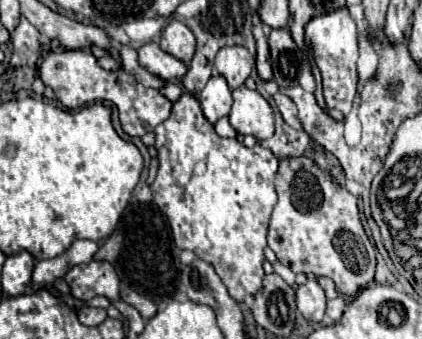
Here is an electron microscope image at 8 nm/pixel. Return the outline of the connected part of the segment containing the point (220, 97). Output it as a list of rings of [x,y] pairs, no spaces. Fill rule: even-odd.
[[[222,75],[212,77],[200,93],[200,105],[208,123],[216,123],[220,117],[226,117],[232,107],[232,93]]]

